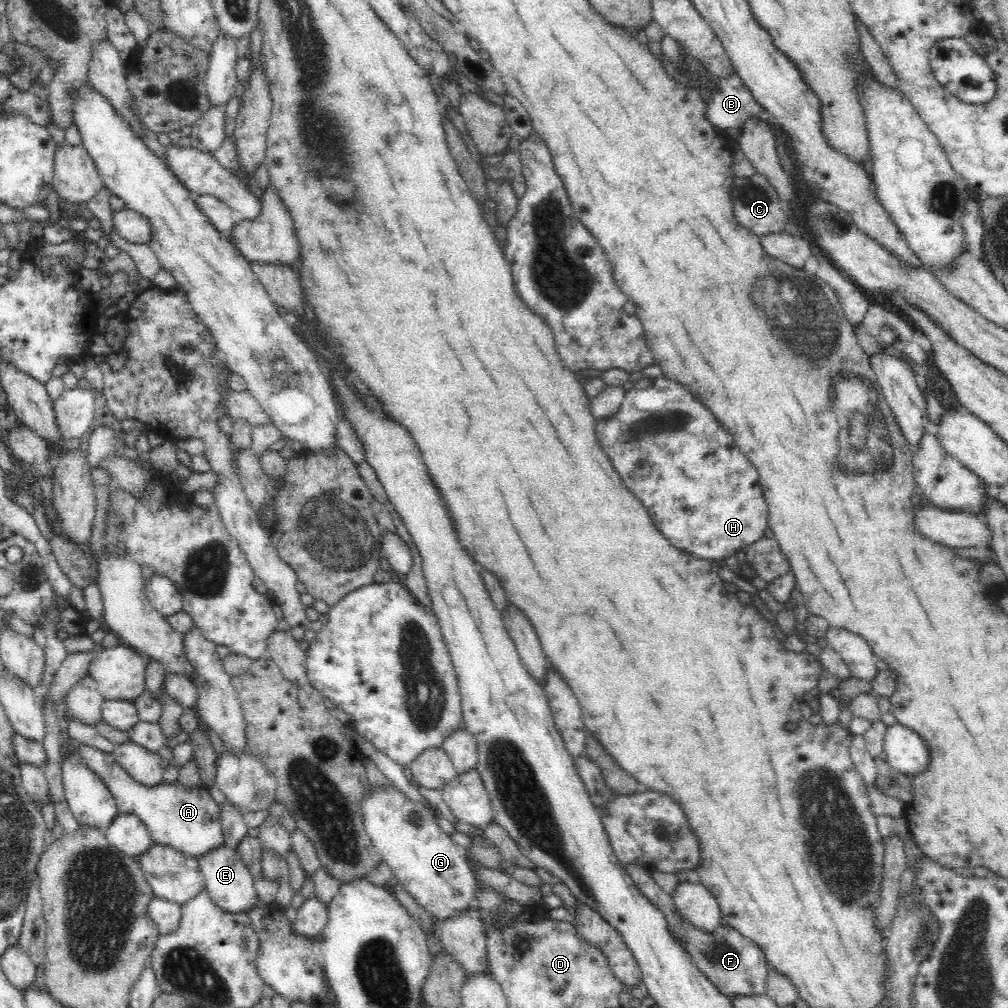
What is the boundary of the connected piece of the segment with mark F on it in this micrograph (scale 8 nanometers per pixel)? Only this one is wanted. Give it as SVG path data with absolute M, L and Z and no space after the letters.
M632 863L626 866L626 871L640 892L645 894L646 898L649 898L665 914L669 929L682 941L694 964L723 995L732 998L736 994L762 994L765 992L765 982L770 966L765 959L764 952L756 946L754 941L742 936L734 927L726 924L718 927L717 931L713 933L698 930L680 914L673 903L673 897L666 895L662 888L658 887L652 874L646 871L646 868Z

